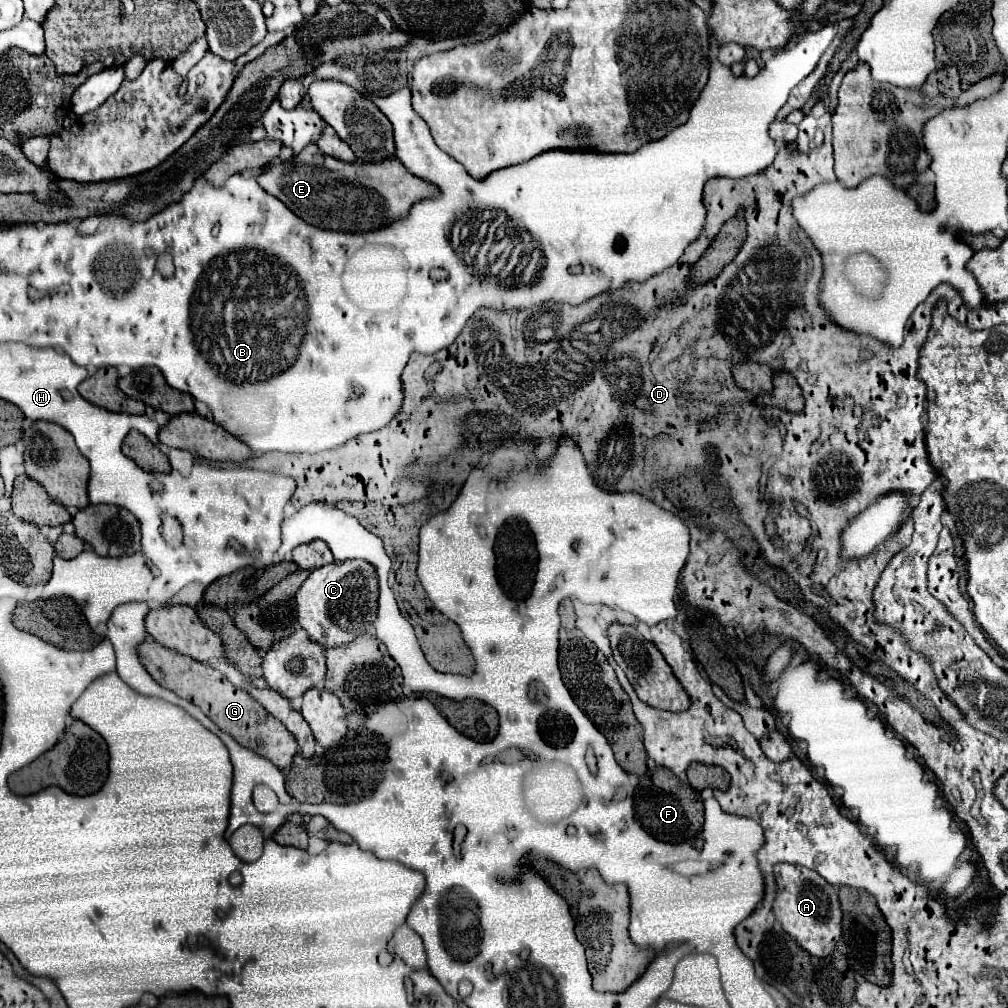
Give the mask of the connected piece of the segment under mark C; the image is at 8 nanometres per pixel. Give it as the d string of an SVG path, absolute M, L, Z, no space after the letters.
M365 560L333 562L313 570L297 590L297 622L307 632L309 640L323 648L337 648L353 642L373 624L377 616L377 596L377 576L371 564Z

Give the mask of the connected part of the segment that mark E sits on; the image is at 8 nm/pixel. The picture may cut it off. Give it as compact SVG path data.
M309 144L305 150L301 150L299 154L295 154L285 162L275 158L265 168L265 172L257 176L257 182L265 192L281 200L293 214L297 214L307 224L339 232L367 232L383 226L385 222L405 218L409 214L409 208L417 200L433 196L437 192L435 186L423 182L421 178L411 176L395 158L381 162L341 162L337 158L325 156L315 144Z

